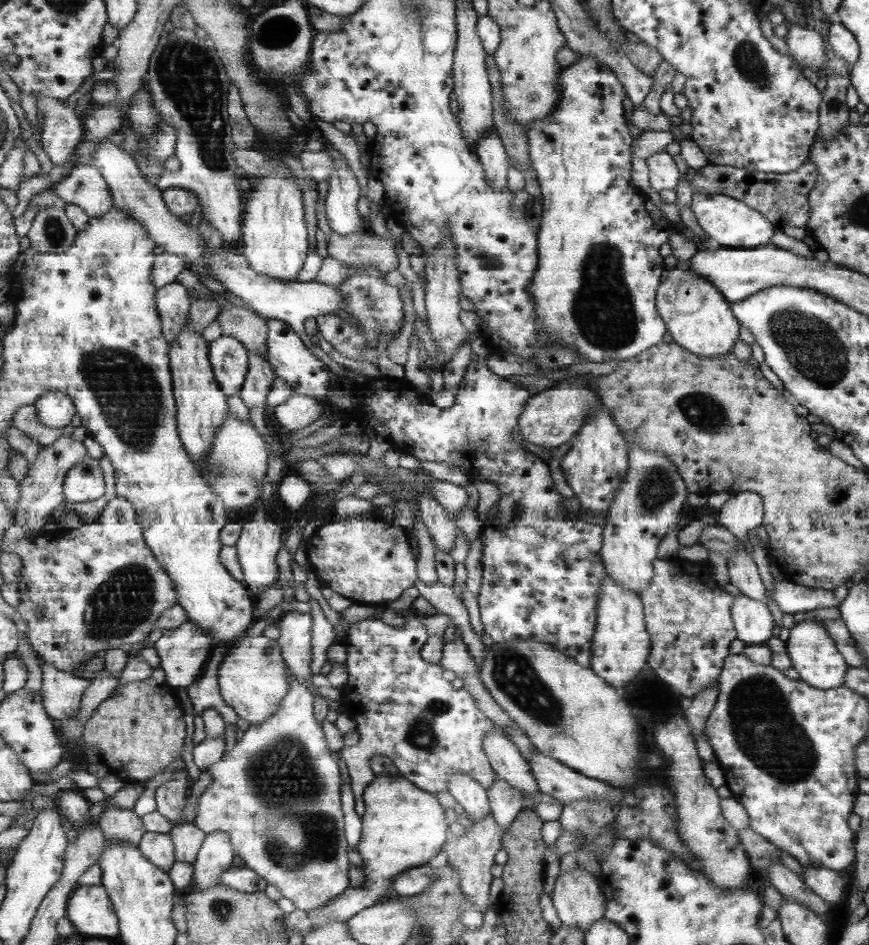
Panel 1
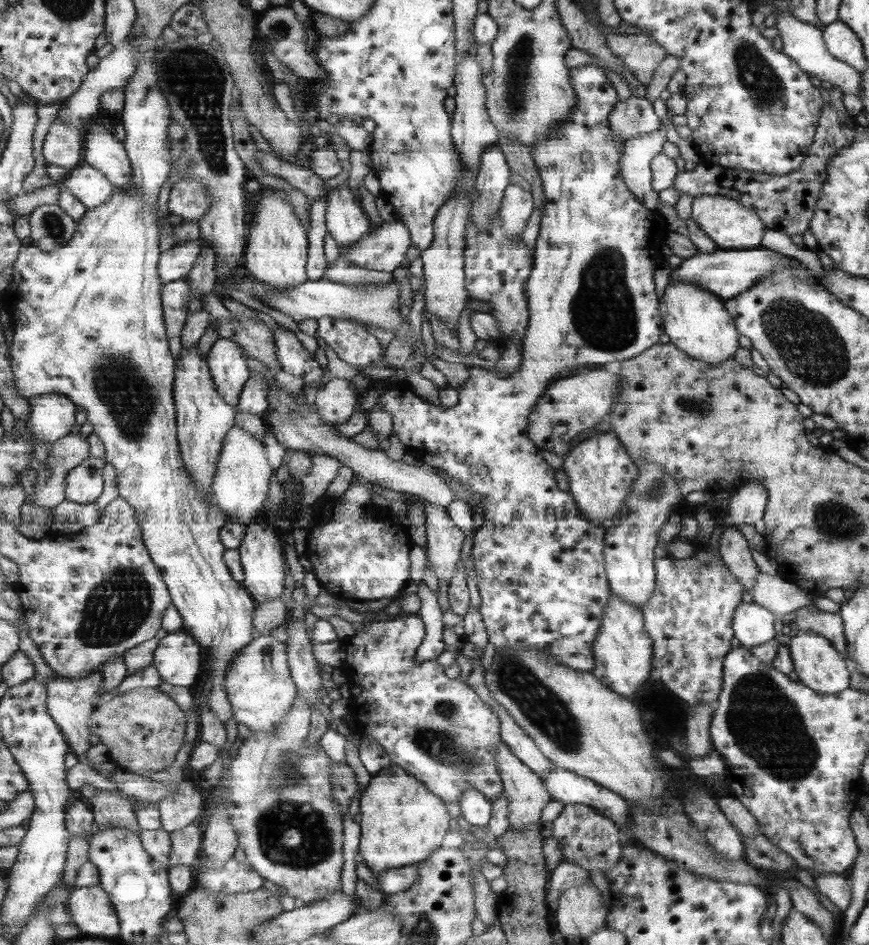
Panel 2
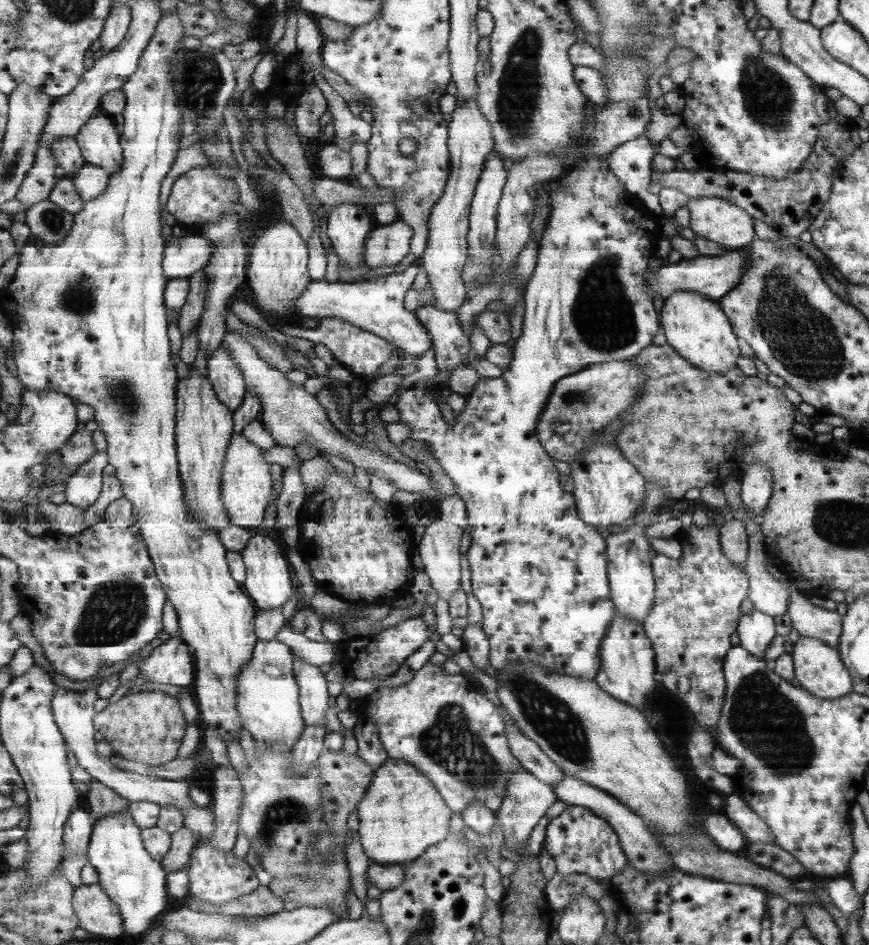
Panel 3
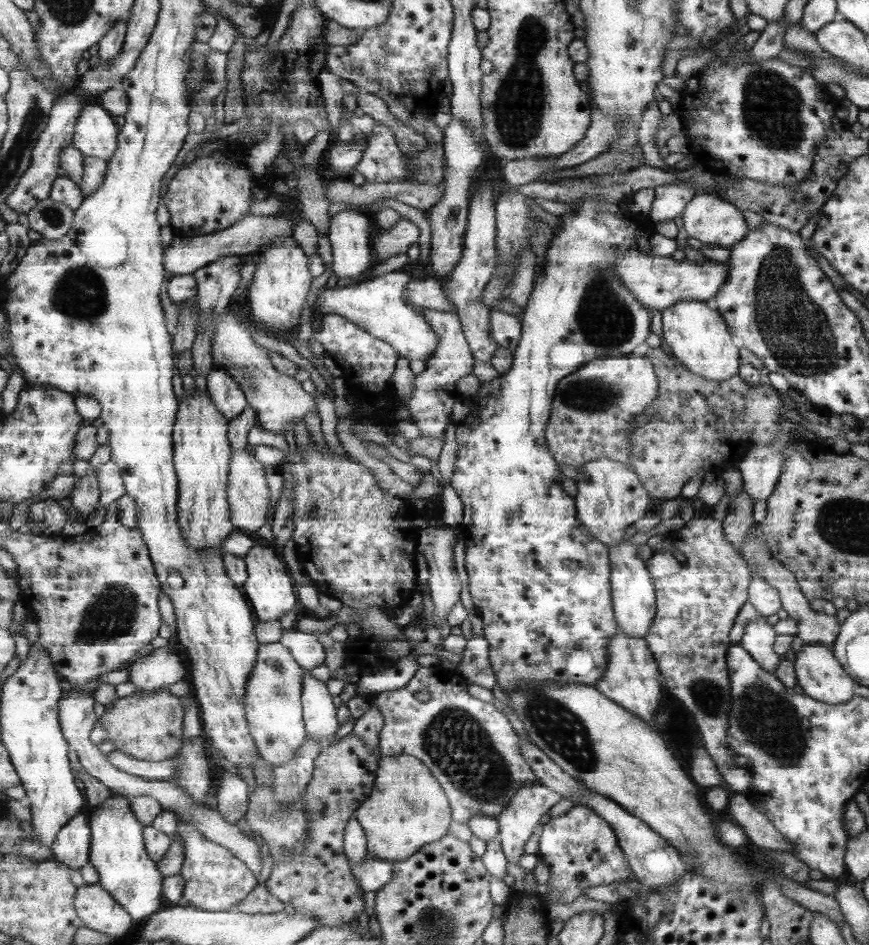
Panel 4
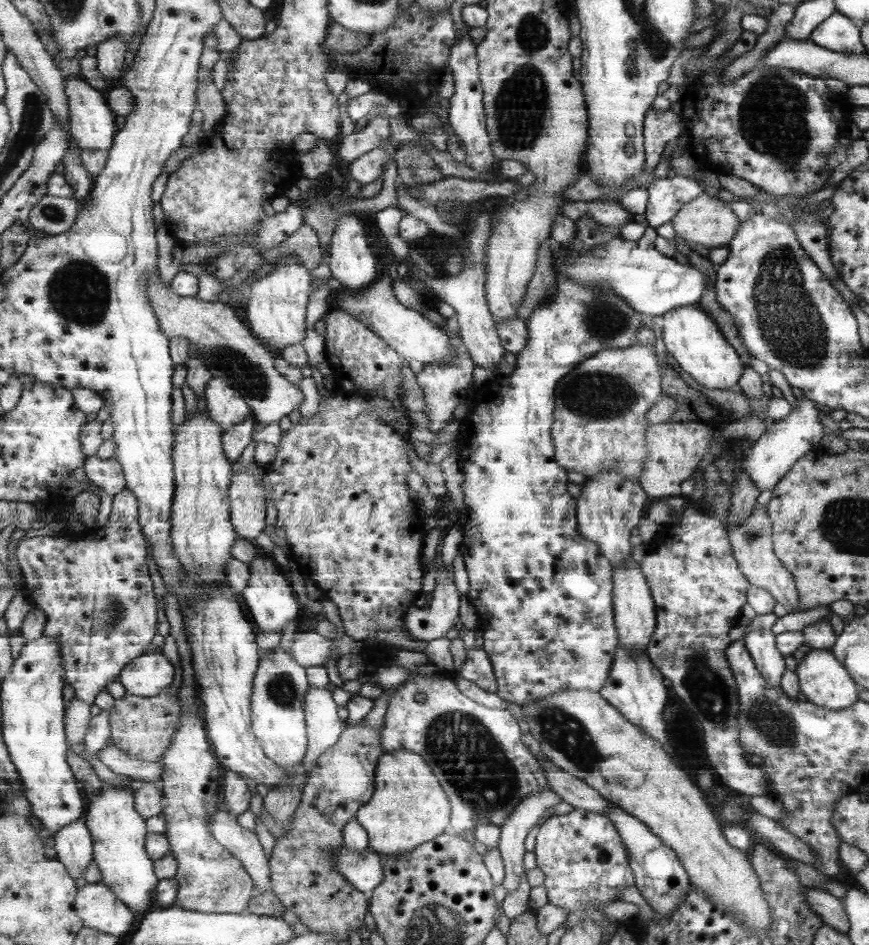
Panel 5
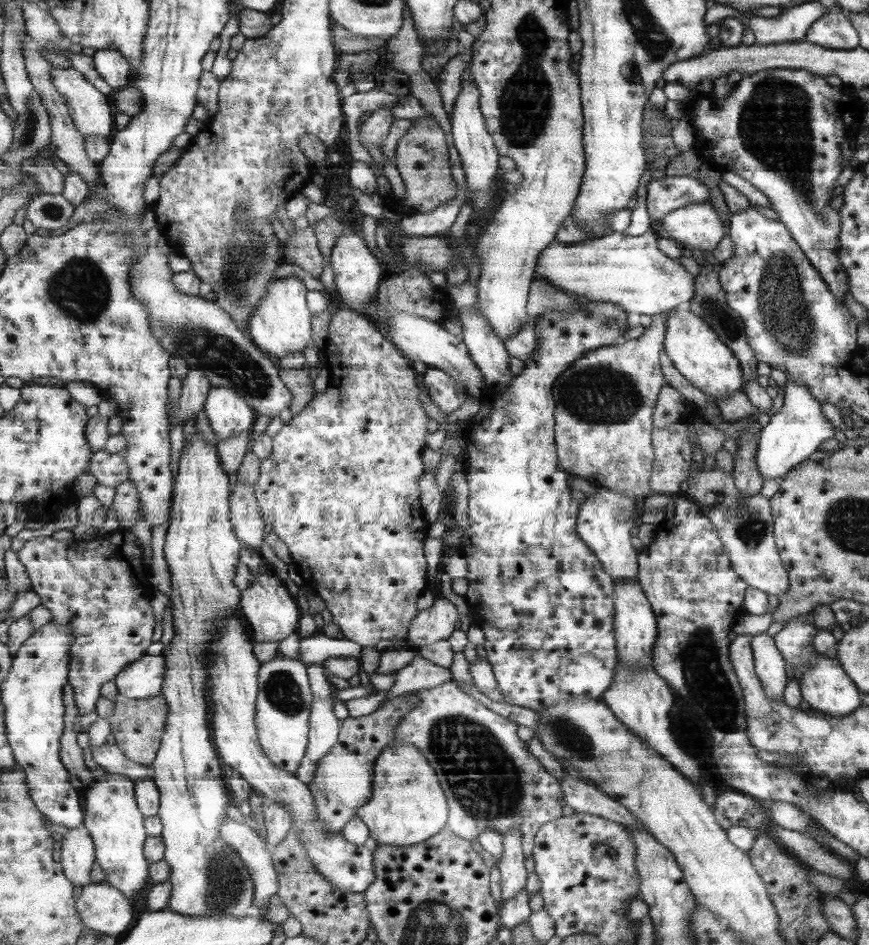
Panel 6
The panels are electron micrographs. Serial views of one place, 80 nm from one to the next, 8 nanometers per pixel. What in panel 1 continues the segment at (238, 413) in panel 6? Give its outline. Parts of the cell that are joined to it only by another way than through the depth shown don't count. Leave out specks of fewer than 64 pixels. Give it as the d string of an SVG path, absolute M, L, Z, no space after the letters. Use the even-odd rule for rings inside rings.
M222 335L210 344L209 358L226 396L240 394L250 371L250 351L241 340Z

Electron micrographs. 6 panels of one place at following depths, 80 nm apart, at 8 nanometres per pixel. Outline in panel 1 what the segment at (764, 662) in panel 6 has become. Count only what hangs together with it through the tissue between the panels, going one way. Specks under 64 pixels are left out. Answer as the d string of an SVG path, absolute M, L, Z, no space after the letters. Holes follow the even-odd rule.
M737 593L732 602L731 617L737 631L737 640L746 645L758 645L771 638L774 627L766 600L757 601Z

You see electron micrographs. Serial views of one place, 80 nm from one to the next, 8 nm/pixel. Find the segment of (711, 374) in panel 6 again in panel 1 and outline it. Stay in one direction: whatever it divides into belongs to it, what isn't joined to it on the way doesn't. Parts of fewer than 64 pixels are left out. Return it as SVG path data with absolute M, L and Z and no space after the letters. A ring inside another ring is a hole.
M679 262L676 268L667 270L663 275L657 295L660 315L664 318L667 330L673 340L683 346L685 350L705 358L731 353L738 340L740 324L737 323L736 317L732 314L730 303L724 298L724 295L708 279L693 273L692 268L691 262ZM683 284L699 288L699 292L701 292L701 298L699 298L701 306L695 312L679 310L679 294L681 294Z

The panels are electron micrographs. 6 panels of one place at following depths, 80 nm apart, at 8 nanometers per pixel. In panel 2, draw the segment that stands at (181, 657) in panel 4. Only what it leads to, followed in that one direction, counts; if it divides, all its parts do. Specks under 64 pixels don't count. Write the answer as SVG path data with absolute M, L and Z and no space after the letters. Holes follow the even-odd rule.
M184 628L179 632L168 633L159 640L154 650L151 665L158 671L162 682L189 688L202 679L204 660L202 646Z

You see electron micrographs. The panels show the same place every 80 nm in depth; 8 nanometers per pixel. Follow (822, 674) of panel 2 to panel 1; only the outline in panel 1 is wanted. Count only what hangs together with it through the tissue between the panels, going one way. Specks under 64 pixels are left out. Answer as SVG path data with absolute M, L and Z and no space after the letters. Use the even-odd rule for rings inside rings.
M805 619L795 622L786 639L785 648L793 670L799 674L802 682L817 690L837 689L844 685L844 677L848 671L847 663L835 648L828 632L822 627L820 620Z

